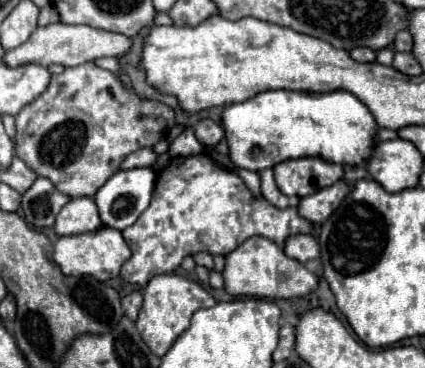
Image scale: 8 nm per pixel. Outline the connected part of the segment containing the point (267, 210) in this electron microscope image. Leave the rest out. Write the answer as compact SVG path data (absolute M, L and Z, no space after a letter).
M197 153L169 159L157 173L151 205L135 225L121 233L133 251L131 259L121 267L121 279L145 287L151 277L173 273L189 255L203 251L213 257L225 257L249 237L267 237L283 247L289 235L311 235L313 225L301 215L297 219L297 207L279 209L263 197L255 199L239 175L221 169L207 153Z

